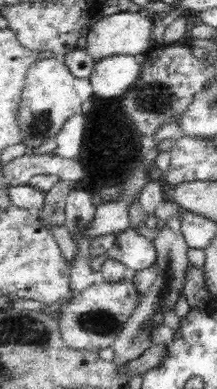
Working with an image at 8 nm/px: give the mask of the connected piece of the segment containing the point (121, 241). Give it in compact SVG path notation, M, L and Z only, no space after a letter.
M131 227L116 236L109 251L92 261L91 271L101 273L105 259L117 259L130 271L136 273L156 263L156 247L151 240L135 232Z

